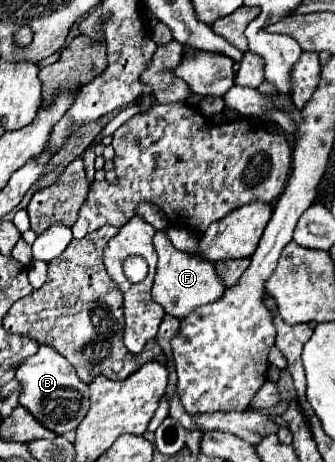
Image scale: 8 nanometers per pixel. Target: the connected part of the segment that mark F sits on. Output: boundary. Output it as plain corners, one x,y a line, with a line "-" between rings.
155,231
153,245
159,255
159,261
157,261
157,273
155,273
155,283
153,283
151,295
165,309
167,315
183,319
189,313
193,313
197,307
219,301
223,297
227,287
221,281
221,277
217,277
217,271
209,261
203,261
199,257
173,249
169,237
165,237
165,231

